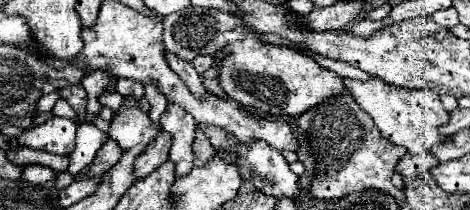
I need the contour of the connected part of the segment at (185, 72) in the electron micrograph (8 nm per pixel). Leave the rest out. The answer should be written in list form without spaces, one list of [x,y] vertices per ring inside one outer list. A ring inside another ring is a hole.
[[[166,52],[166,60],[168,60],[168,64],[172,66],[172,70],[188,84],[188,90],[192,90],[194,96],[204,96],[204,92],[208,92],[208,90],[202,86],[202,80],[200,80],[198,72],[192,68],[190,62],[182,62],[182,60],[178,60],[174,54],[170,54],[170,52]]]

